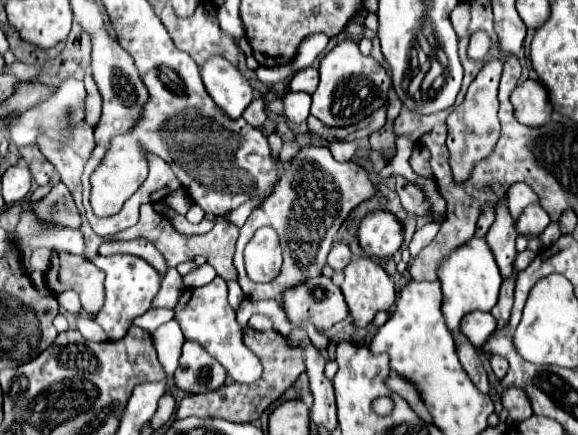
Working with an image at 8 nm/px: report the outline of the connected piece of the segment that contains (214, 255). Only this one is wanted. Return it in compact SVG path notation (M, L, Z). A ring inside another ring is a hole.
M146 203L140 207L140 221L134 225L134 229L128 233L118 233L112 239L144 237L150 243L154 243L154 247L164 255L164 259L194 259L194 257L202 255L218 271L218 275L222 279L236 279L236 269L232 265L232 255L234 255L232 245L236 245L236 235L238 235L238 227L228 223L224 217L218 217L216 227L206 235L182 235L172 227L172 223L166 217L162 217L160 213L154 211L152 203Z

